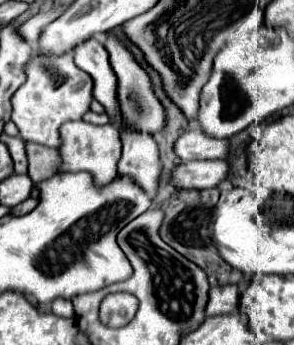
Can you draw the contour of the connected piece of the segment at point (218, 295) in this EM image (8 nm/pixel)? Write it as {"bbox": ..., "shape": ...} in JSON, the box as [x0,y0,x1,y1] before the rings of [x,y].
{"bbox":[205,284,241,316],"shape":[[[235,284],[211,288],[209,290],[209,304],[205,308],[207,316],[237,312],[239,310],[239,298],[241,298],[241,290]]]}

